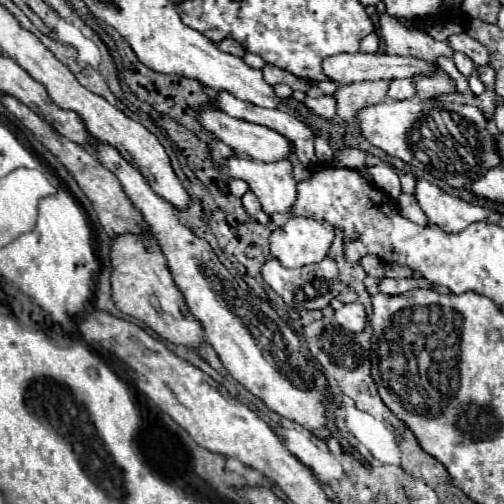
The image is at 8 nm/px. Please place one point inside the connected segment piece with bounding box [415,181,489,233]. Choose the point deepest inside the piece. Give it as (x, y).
(453, 215)

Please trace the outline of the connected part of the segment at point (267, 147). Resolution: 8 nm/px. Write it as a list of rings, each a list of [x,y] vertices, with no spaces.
[[[203,107],[203,111],[197,115],[197,119],[203,123],[203,127],[207,131],[211,131],[215,137],[223,139],[225,145],[229,145],[237,155],[247,155],[251,159],[259,159],[265,163],[271,161],[281,161],[281,159],[289,159],[295,153],[295,147],[291,141],[287,141],[281,133],[263,127],[263,125],[255,125],[255,123],[247,123],[247,121],[237,121],[233,117],[229,117],[227,113],[213,109],[213,107]]]

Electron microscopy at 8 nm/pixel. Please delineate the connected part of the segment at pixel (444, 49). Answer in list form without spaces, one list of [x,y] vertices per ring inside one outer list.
[[[383,13],[383,15],[379,17],[379,23],[381,23],[381,37],[383,37],[383,41],[385,41],[385,49],[387,49],[387,53],[391,53],[391,55],[411,55],[411,57],[425,57],[425,61],[433,61],[433,65],[437,65],[437,63],[435,63],[435,59],[437,59],[439,55],[453,57],[453,49],[451,49],[447,43],[435,41],[435,39],[431,39],[427,33],[421,33],[421,31],[415,31],[415,29],[407,29],[407,27],[405,27],[401,21],[397,21],[395,17],[391,17],[391,15],[387,15],[387,13]]]

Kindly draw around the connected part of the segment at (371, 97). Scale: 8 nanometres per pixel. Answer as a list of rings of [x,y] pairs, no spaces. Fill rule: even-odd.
[[[361,81],[339,87],[335,91],[337,99],[337,115],[345,123],[357,123],[357,111],[367,105],[383,103],[387,97],[389,81]]]

